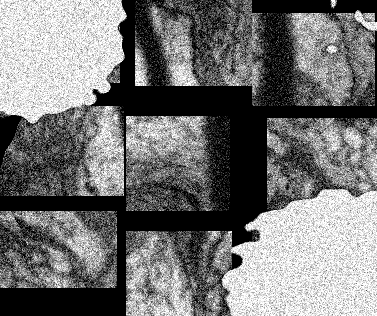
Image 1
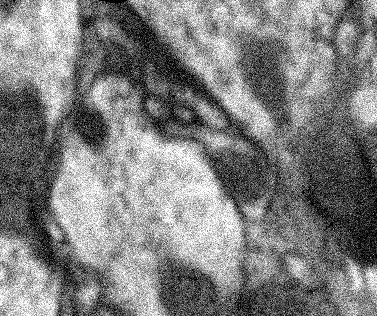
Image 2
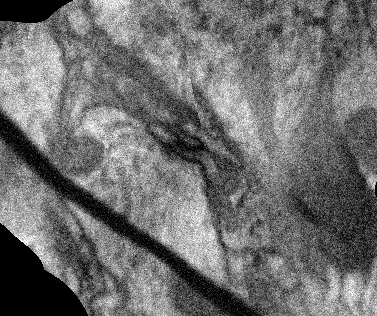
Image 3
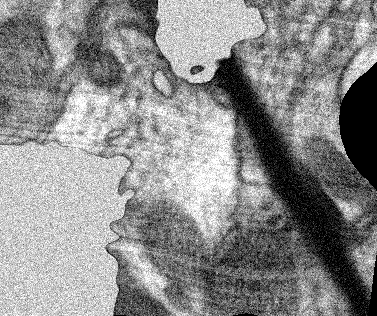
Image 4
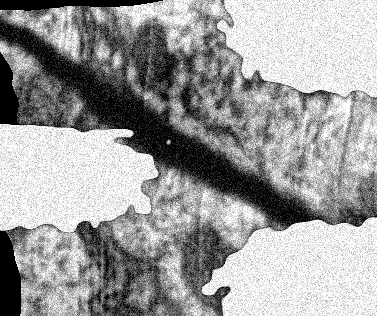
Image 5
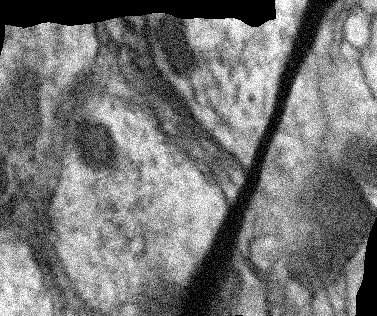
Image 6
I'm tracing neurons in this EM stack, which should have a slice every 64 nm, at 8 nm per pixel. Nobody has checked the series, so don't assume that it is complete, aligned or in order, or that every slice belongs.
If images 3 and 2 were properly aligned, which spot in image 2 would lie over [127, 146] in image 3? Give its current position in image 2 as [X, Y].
[123, 126]

